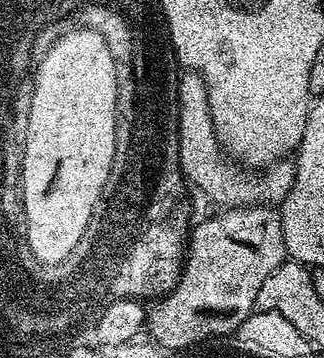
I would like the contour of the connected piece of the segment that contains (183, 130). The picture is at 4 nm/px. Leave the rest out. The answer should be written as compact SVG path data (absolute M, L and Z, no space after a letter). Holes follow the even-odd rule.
M185 72L179 78L180 167L189 186L197 185L216 207L239 207L257 203L280 203L294 183L296 166L291 160L276 161L259 175L243 177L231 169L222 146L212 130L208 93L198 73ZM228 165L229 166L228 166ZM276 201L276 202L272 202Z

